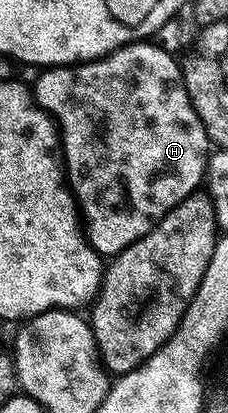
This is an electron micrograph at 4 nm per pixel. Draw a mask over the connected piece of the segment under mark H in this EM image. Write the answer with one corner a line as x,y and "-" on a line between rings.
134,41
121,47
118,51
112,51
111,54
105,55
101,59
93,59
90,63
78,63
68,67
50,67
42,70
37,82
32,84
31,90
37,104
53,116
57,129
61,132
61,153
65,164
65,178
83,216
83,230
89,244
102,257
118,255
120,251
127,249
127,245
139,241
139,237
146,235
168,211
175,209
175,205
179,205
187,196
194,194
200,188
197,186
200,183
202,186
203,180
206,178
211,142
204,131
203,123
192,107
187,89
184,87
182,64
175,60
177,59
172,54
157,47
152,41

